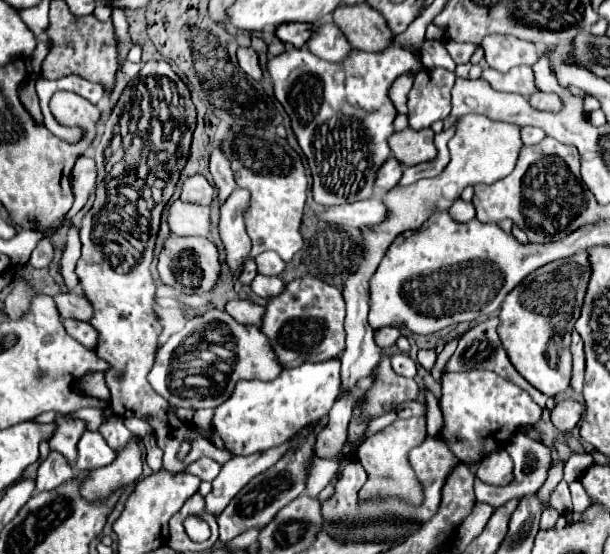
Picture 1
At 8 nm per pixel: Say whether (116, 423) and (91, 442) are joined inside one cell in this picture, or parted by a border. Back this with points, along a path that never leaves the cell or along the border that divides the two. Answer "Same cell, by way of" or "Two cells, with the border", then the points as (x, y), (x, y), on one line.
Two cells, with the border (98, 431), (100, 432), (101, 437), (104, 437), (104, 440), (108, 443), (108, 446), (117, 451)

